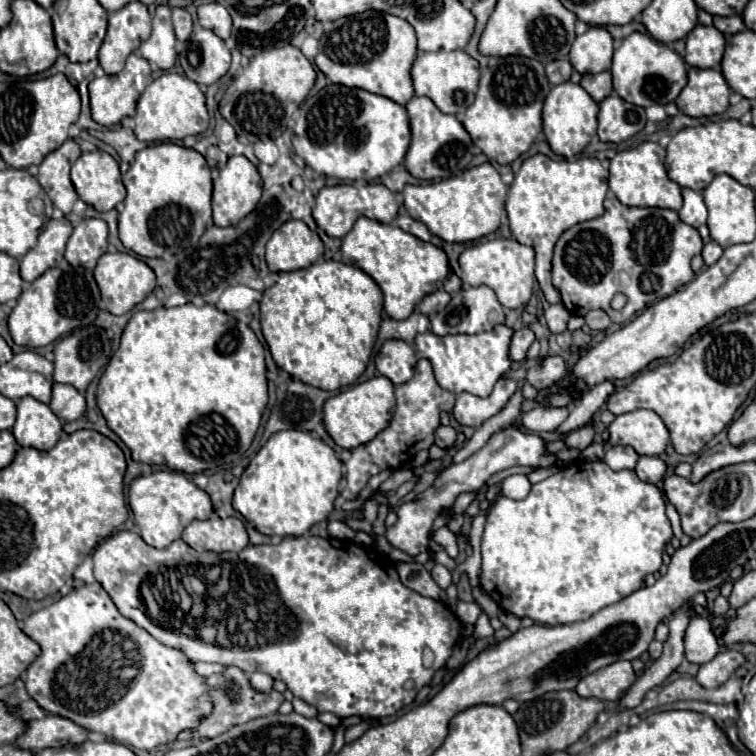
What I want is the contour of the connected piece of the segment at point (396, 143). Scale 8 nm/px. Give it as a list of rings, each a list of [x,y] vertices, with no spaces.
[[[317,73],[317,83],[301,103],[293,127],[293,151],[319,175],[345,181],[373,181],[397,167],[409,147],[411,131],[403,105],[361,89],[335,85]]]

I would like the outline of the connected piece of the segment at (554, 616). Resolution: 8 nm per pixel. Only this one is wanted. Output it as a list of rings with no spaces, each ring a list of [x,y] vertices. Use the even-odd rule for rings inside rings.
[[[577,461],[571,467],[565,467],[563,471],[559,471],[553,477],[547,477],[545,481],[539,481],[531,487],[527,499],[523,501],[513,501],[509,497],[499,497],[495,501],[495,505],[489,511],[487,523],[485,523],[485,531],[483,531],[483,541],[481,541],[481,555],[483,555],[483,563],[481,563],[481,587],[485,589],[485,593],[497,601],[497,605],[517,617],[531,617],[535,623],[543,623],[543,625],[561,625],[561,623],[575,623],[575,621],[583,621],[589,619],[593,613],[597,613],[599,609],[613,605],[617,601],[621,601],[623,597],[631,595],[633,591],[637,591],[639,587],[643,587],[643,579],[647,573],[655,573],[661,567],[661,555],[665,545],[671,539],[671,525],[669,519],[665,515],[665,501],[663,501],[663,493],[645,481],[639,481],[635,471],[613,471],[607,463],[603,461]]]

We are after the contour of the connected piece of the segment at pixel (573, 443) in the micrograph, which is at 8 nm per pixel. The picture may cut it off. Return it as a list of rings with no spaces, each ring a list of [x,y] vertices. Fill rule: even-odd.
[[[587,423],[585,427],[575,429],[575,431],[571,431],[571,433],[565,437],[565,447],[567,447],[567,449],[577,449],[577,451],[581,451],[581,449],[585,449],[591,441],[593,441],[593,429],[591,429],[591,423]]]

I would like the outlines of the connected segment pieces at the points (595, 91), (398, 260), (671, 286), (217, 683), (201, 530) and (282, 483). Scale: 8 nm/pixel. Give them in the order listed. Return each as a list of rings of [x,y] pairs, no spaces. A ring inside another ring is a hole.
[[[603,71],[597,75],[585,75],[581,79],[581,87],[599,103],[605,97],[609,97],[613,93],[613,85],[611,85],[611,73]]]
[[[359,217],[353,229],[343,237],[341,255],[347,265],[355,265],[373,277],[385,297],[383,309],[393,319],[407,319],[427,293],[443,289],[449,275],[449,263],[443,249],[425,243],[395,225],[383,225],[367,217]]]
[[[607,195],[605,213],[597,219],[583,221],[567,229],[557,245],[553,257],[553,285],[563,297],[563,305],[571,315],[587,315],[591,309],[603,309],[613,323],[625,323],[635,313],[643,311],[647,305],[675,293],[679,287],[687,285],[695,273],[691,269],[691,257],[703,249],[699,231],[683,223],[677,211],[653,209],[653,207],[627,207],[615,195]],[[615,293],[627,295],[627,305],[621,311],[611,309],[611,299]]]
[[[227,667],[225,675],[223,673],[217,673],[217,675],[209,675],[205,677],[205,685],[207,685],[207,691],[209,691],[209,697],[213,701],[213,711],[203,717],[197,725],[197,729],[183,729],[179,731],[177,735],[177,741],[203,741],[203,739],[213,739],[217,735],[221,735],[223,731],[227,731],[229,727],[233,725],[239,725],[239,723],[247,723],[251,719],[257,719],[257,717],[265,717],[265,715],[271,715],[279,709],[279,705],[283,703],[283,695],[279,691],[269,691],[269,693],[261,693],[257,689],[251,687],[249,683],[249,677],[245,671],[237,669],[237,667]],[[223,683],[235,683],[239,687],[239,701],[231,701],[227,697],[227,693],[221,689]]]
[[[215,513],[207,521],[193,521],[183,531],[183,541],[197,551],[241,551],[249,545],[249,537],[241,519],[221,519]]]
[[[279,431],[269,437],[269,441],[259,449],[255,459],[243,471],[233,495],[233,507],[263,535],[303,537],[311,525],[327,521],[329,513],[333,511],[333,501],[339,495],[341,477],[341,461],[325,441],[313,437],[309,431]]]

